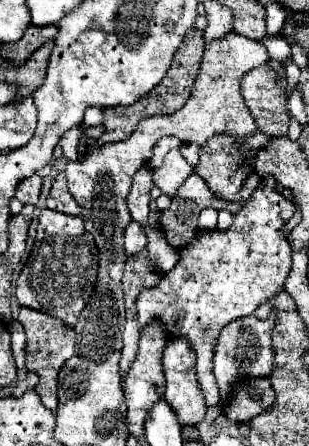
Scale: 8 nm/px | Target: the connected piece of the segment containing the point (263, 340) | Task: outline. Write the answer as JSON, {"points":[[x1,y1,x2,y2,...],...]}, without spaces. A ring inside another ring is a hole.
{"points":[[247,315,227,323,221,329,221,335,215,343,213,353,213,373,219,383,221,391,221,405,225,405,231,387,239,379,253,379,253,377,267,377,273,369,273,349,271,349,271,331,275,319,257,319,255,315]]}

